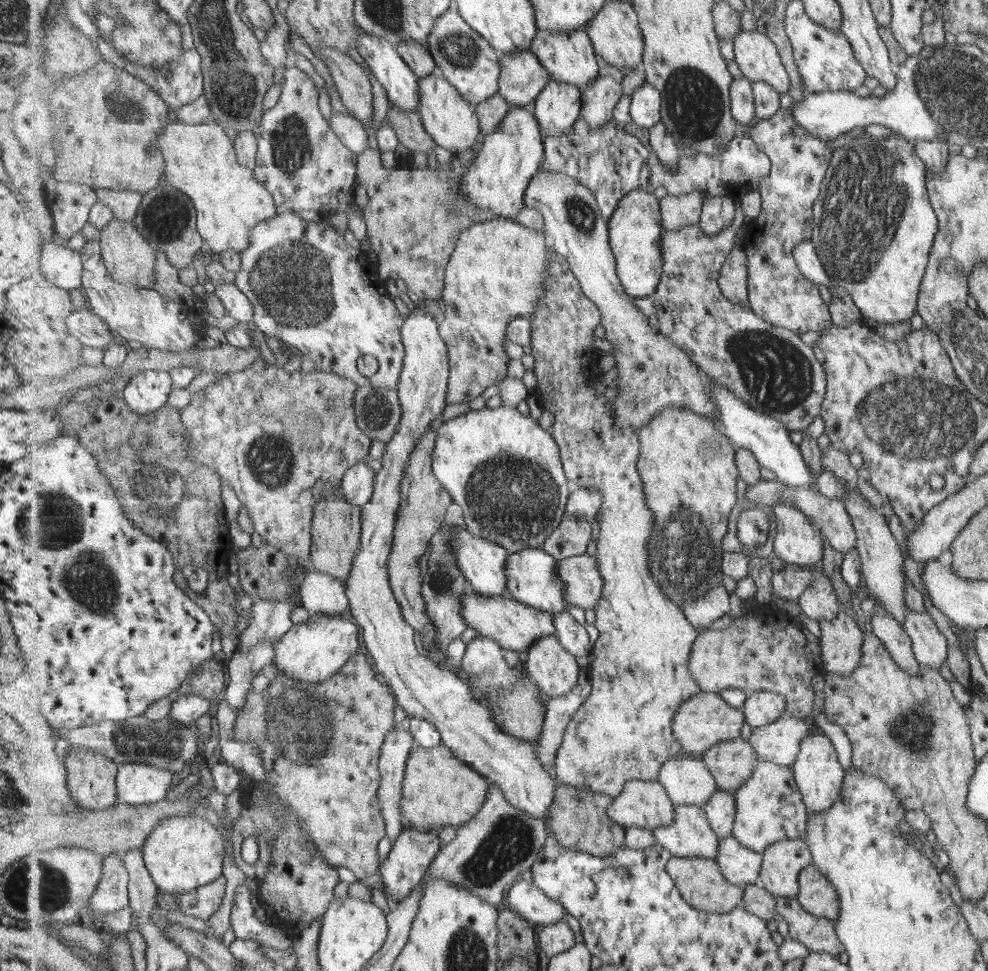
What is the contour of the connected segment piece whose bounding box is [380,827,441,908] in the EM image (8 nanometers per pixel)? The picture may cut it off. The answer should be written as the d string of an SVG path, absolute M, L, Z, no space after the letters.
M407 827L404 835L400 836L394 843L385 862L380 862L380 874L385 887L385 897L390 908L395 908L399 901L409 897L412 891L422 884L424 876L430 869L430 865L437 854L440 853L441 838L432 831L414 830Z

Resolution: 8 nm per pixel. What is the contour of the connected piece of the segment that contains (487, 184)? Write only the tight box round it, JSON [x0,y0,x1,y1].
[461,105,544,218]

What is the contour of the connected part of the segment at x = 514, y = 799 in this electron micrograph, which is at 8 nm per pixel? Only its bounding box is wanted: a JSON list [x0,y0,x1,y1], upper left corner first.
[346,302,559,824]

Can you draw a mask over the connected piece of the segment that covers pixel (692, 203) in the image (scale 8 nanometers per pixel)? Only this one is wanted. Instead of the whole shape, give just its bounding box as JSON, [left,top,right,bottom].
[660,190,707,230]

